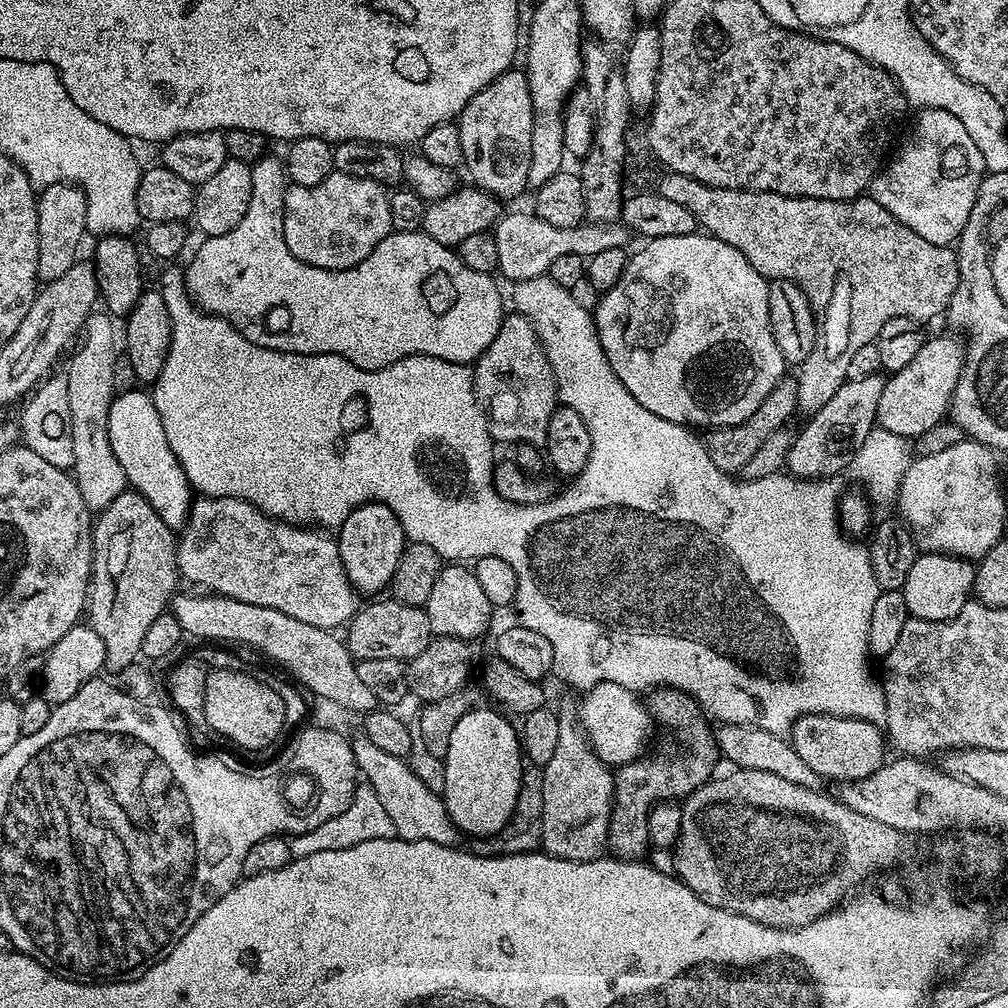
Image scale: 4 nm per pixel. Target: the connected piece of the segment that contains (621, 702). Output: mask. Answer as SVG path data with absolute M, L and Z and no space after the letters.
M598 682L587 689L583 696L584 701L578 704L580 728L602 763L619 766L645 755L647 748L644 747L654 729L654 721L647 703L637 693L626 686L618 686L618 682Z

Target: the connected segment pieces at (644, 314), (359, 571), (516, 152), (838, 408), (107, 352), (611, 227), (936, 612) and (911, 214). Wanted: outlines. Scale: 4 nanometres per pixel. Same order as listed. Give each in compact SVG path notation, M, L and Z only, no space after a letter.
M691 232L685 236L667 236L666 238L651 238L647 241L645 248L640 248L637 252L633 251L628 258L626 270L614 282L610 291L603 293L600 300L594 304L594 319L596 322L596 337L606 354L606 360L610 362L610 368L634 394L634 400L646 406L650 414L658 414L658 418L666 418L666 422L674 422L685 426L695 426L697 429L711 430L714 428L733 428L746 418L750 418L766 402L766 398L778 386L778 382L785 379L786 361L782 350L778 350L778 342L774 342L774 334L770 326L770 302L768 301L769 281L734 246L726 246L718 238L707 234L697 234Z
M373 502L358 506L350 518L342 522L338 530L338 543L342 566L346 566L346 574L357 593L380 594L383 588L385 591L391 585L394 570L398 570L398 558L402 558L406 537L394 510L385 504Z
M509 70L494 82L490 82L460 112L458 123L460 125L460 137L462 138L462 158L464 159L463 171L468 171L468 176L475 187L483 192L489 192L501 201L507 202L511 196L520 196L528 188L528 175L530 174L530 142L534 130L534 112L532 111L532 99L530 98L530 86L528 85L527 71Z
M877 374L870 378L848 379L845 384L838 386L838 394L834 394L834 398L830 398L830 402L822 406L822 410L811 413L805 419L808 421L805 422L804 429L795 433L792 449L788 452L787 471L802 480L818 480L835 477L840 474L836 472L842 471L847 464L851 465L859 454L860 447L866 442L866 434L870 434L870 430L877 427L878 402L882 398L884 382L885 377Z
M93 311L75 345L76 353L68 360L68 373L63 377L66 382L66 402L70 402L70 434L74 442L74 462L70 472L82 494L82 502L86 502L88 509L96 514L110 506L110 502L114 502L114 498L129 487L126 474L122 466L118 466L118 458L114 458L114 450L110 447L108 415L112 397L118 392L118 328L112 324L115 324L113 317L107 311Z
M528 210L528 212L512 212L509 216L508 213L501 215L494 225L494 235L498 246L496 267L499 275L504 275L508 282L525 280L526 278L538 278L545 275L550 270L550 266L554 266L557 258L562 258L566 254L578 254L587 258L598 254L602 250L625 247L629 243L627 240L630 239L628 229L619 222L585 222L578 226L563 228L562 226L550 226L550 222L538 218L535 211L532 210Z
M920 552L902 589L902 608L914 620L942 622L952 620L962 606L973 599L976 586L976 564L960 556L947 556L941 552Z
M921 108L915 115L916 121L904 145L873 178L870 195L882 210L890 210L898 222L910 226L926 242L952 246L970 216L970 206L986 172L984 159L978 146L974 146L974 138L966 134L966 126L954 114L937 108Z

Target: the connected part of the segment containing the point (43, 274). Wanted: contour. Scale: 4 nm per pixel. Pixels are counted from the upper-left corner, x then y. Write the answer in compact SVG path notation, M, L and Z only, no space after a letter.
M51 184L39 193L36 202L38 214L38 274L40 280L47 282L62 278L66 270L78 263L80 243L88 232L86 222L86 198L84 191L75 184Z

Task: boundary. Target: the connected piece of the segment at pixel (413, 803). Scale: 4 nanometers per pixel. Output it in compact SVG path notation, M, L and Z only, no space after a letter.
M356 734L351 737L352 753L356 759L356 766L361 777L366 778L366 783L372 787L374 794L378 794L378 802L382 802L386 814L390 814L390 822L394 822L396 836L402 840L425 840L426 842L438 842L442 846L457 847L461 843L462 833L456 823L450 818L450 814L444 805L443 795L436 792L408 765L405 758L394 758L394 754L386 754L379 746L374 746L370 738L363 734Z

